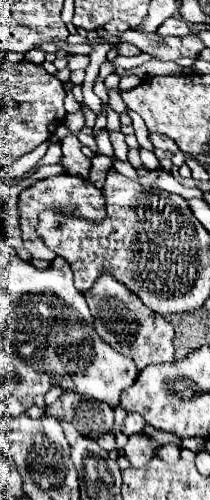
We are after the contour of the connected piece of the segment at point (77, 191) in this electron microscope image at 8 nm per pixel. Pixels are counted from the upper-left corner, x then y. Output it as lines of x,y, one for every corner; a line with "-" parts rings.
61,174
61,176
51,176
45,180
35,182
33,186
25,188
19,194
19,226
23,230
23,242
25,242
25,250
31,254
34,259
53,261
57,255
45,248
45,244
41,244
41,240
37,240
35,228
37,228
37,216
41,210
45,210
49,204
57,204
59,208
65,208
65,212
77,212
77,216
81,214
83,218
89,218
93,222
103,220
105,218
105,206
103,206
105,198
101,196
101,190
95,188
89,180
79,178
79,176
71,176
71,174

